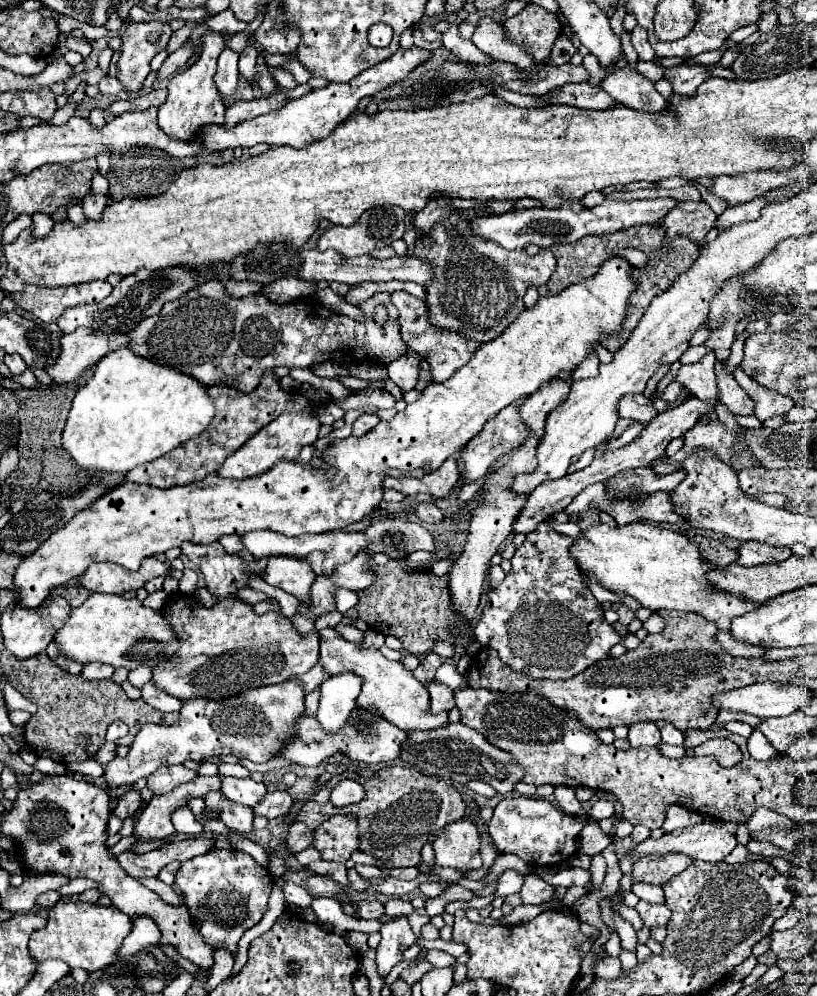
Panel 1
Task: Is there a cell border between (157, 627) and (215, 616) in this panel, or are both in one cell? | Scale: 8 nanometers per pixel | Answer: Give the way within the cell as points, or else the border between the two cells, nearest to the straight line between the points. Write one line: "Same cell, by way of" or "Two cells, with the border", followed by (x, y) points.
Two cells, with the border (153, 668), (169, 661), (179, 649), (177, 633), (174, 631), (174, 628), (171, 628), (171, 623), (167, 622), (167, 619), (163, 616), (163, 610)

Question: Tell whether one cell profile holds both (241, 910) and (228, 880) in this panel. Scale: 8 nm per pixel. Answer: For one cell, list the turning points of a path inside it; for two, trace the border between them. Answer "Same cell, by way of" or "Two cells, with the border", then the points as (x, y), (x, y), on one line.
Same cell, by way of (245, 891)

